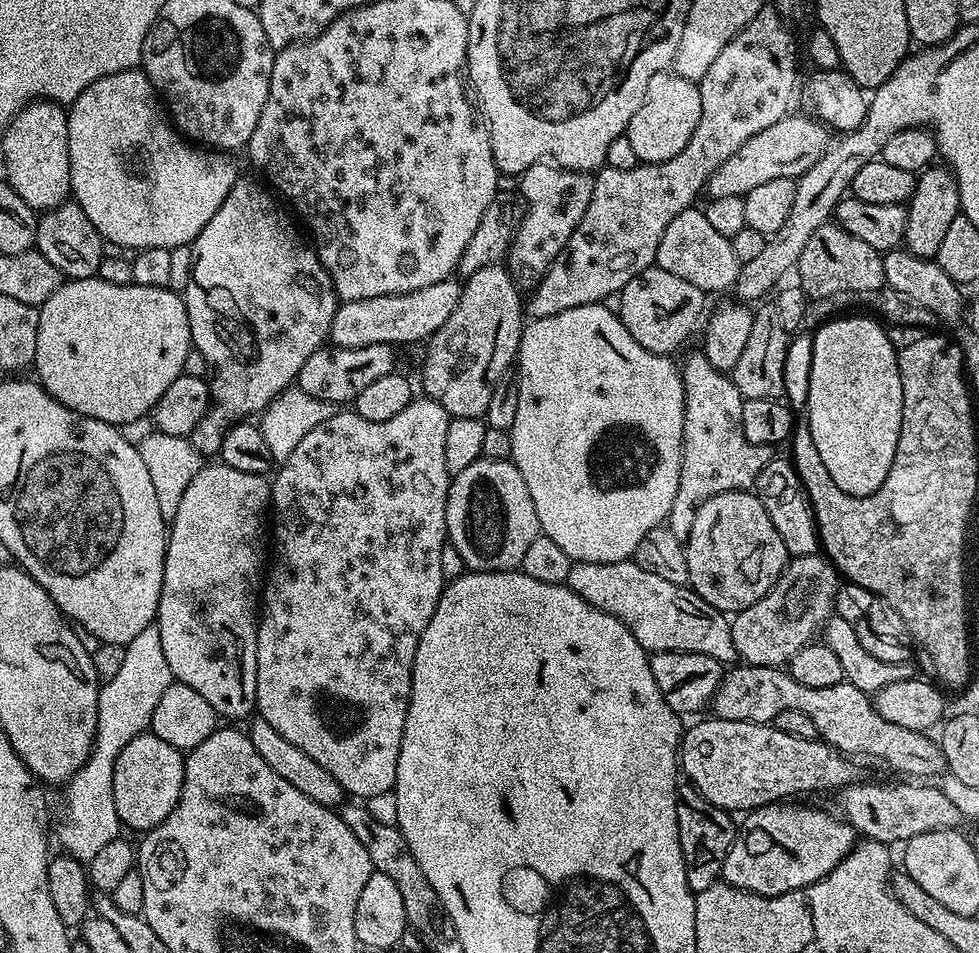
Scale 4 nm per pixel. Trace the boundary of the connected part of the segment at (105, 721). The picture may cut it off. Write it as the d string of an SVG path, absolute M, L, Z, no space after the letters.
M153 622L125 645L126 657L114 678L101 685L98 726L87 762L65 785L64 812L58 840L67 855L83 864L91 861L107 843L119 839L122 825L114 805L113 772L117 758L134 737L143 735L160 696L173 683L167 653L162 650L161 631Z

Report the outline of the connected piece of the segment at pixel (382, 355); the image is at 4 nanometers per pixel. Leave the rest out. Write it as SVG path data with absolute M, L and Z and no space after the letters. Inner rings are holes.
M375 344L361 348L337 348L325 346L314 350L306 362L302 362L302 370L297 374L295 383L310 398L318 398L322 402L330 402L333 406L348 406L356 401L358 394L370 386L370 382L378 382L378 378L386 378L397 371L396 356L393 345Z

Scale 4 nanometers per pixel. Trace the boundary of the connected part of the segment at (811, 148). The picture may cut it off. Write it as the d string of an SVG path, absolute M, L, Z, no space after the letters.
M789 114L774 122L774 126L766 126L766 130L754 134L746 146L738 146L738 150L718 166L706 185L707 195L711 198L743 197L754 190L754 186L762 186L762 182L771 182L773 178L798 178L810 170L810 166L825 156L830 147L829 129L819 119L811 119Z

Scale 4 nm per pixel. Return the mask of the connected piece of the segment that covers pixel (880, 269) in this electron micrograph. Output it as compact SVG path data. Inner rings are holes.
M836 222L818 226L818 230L810 234L810 242L806 242L806 250L802 250L802 258L794 266L794 272L800 275L799 288L813 301L824 300L827 296L836 296L839 292L876 292L879 288L885 287L883 255Z

